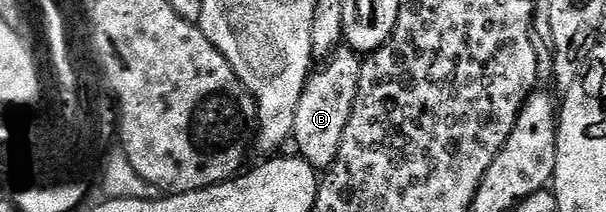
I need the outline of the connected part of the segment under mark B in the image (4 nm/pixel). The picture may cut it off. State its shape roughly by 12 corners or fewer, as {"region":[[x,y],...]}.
{"region":[[341,45],[309,74],[294,119],[299,156],[336,162],[363,62]]}

